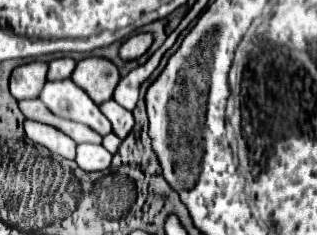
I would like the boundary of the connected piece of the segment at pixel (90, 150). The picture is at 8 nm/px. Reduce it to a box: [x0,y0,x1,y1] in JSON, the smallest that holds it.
[76,143,112,171]

